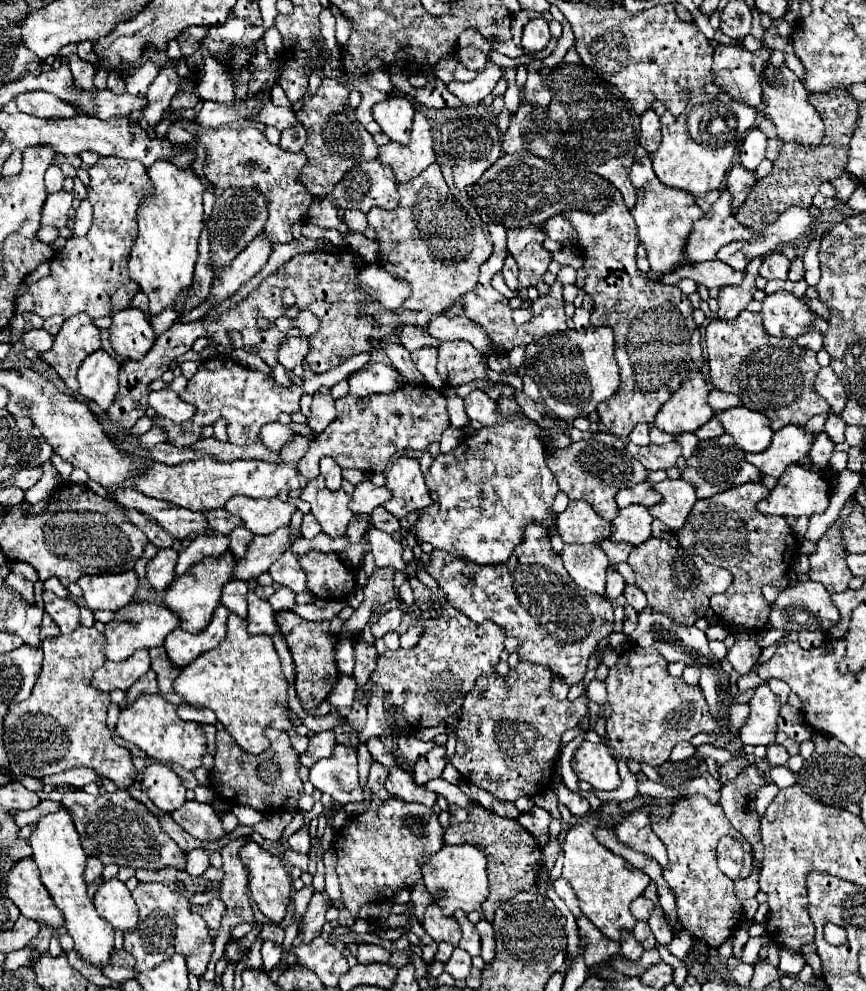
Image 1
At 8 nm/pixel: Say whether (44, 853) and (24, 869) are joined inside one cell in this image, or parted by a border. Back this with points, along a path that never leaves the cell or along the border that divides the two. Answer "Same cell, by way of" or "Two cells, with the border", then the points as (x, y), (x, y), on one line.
Two cells, with the border (32, 857), (37, 863), (41, 882), (43, 882), (51, 898), (55, 901), (55, 906), (64, 915), (65, 925)

